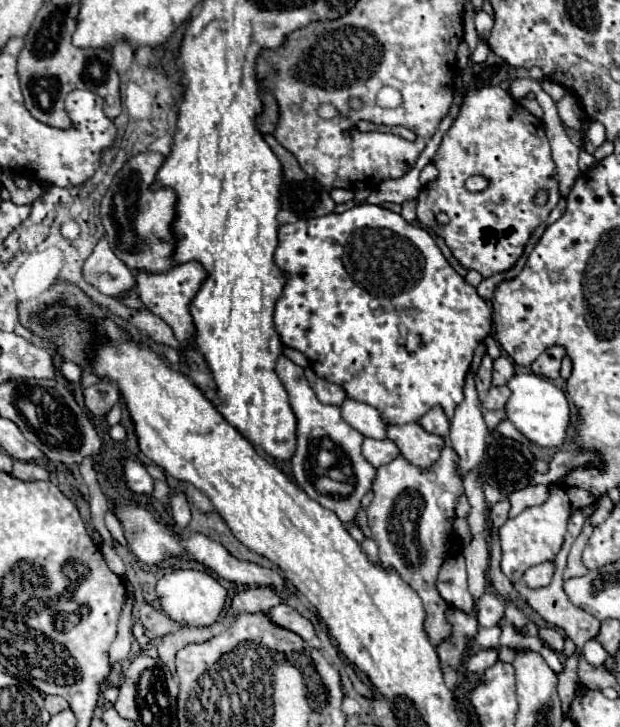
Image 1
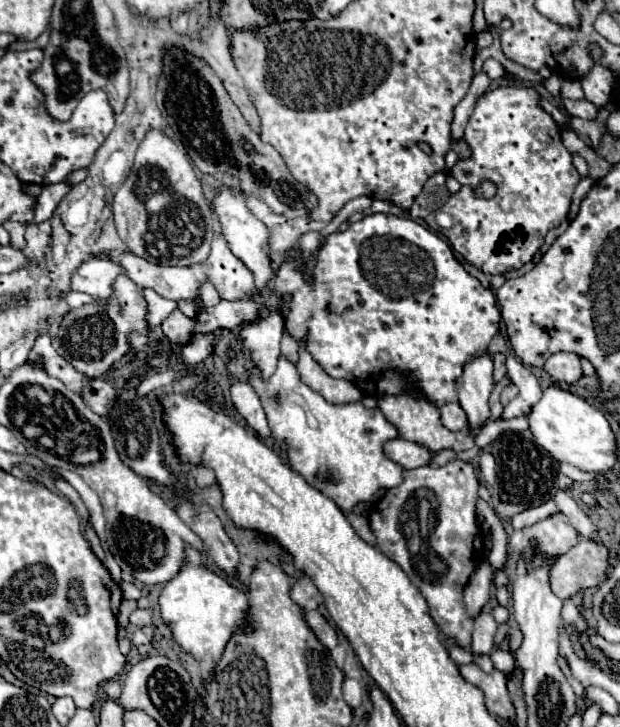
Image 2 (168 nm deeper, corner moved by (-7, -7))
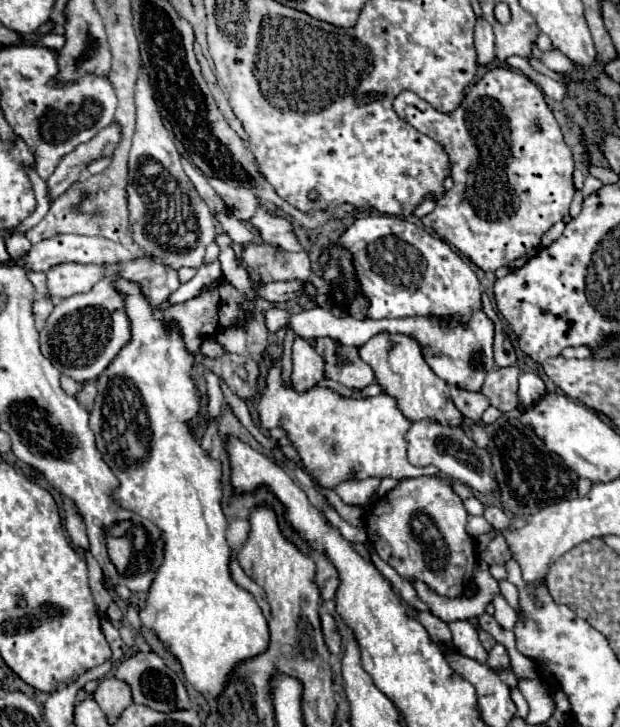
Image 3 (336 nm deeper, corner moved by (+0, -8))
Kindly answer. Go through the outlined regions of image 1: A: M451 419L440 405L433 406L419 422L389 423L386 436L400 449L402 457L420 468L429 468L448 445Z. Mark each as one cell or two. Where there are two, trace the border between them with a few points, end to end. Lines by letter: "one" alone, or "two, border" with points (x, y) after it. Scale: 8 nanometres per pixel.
A: two, border (418, 423), (428, 431), (442, 435), (447, 439)

